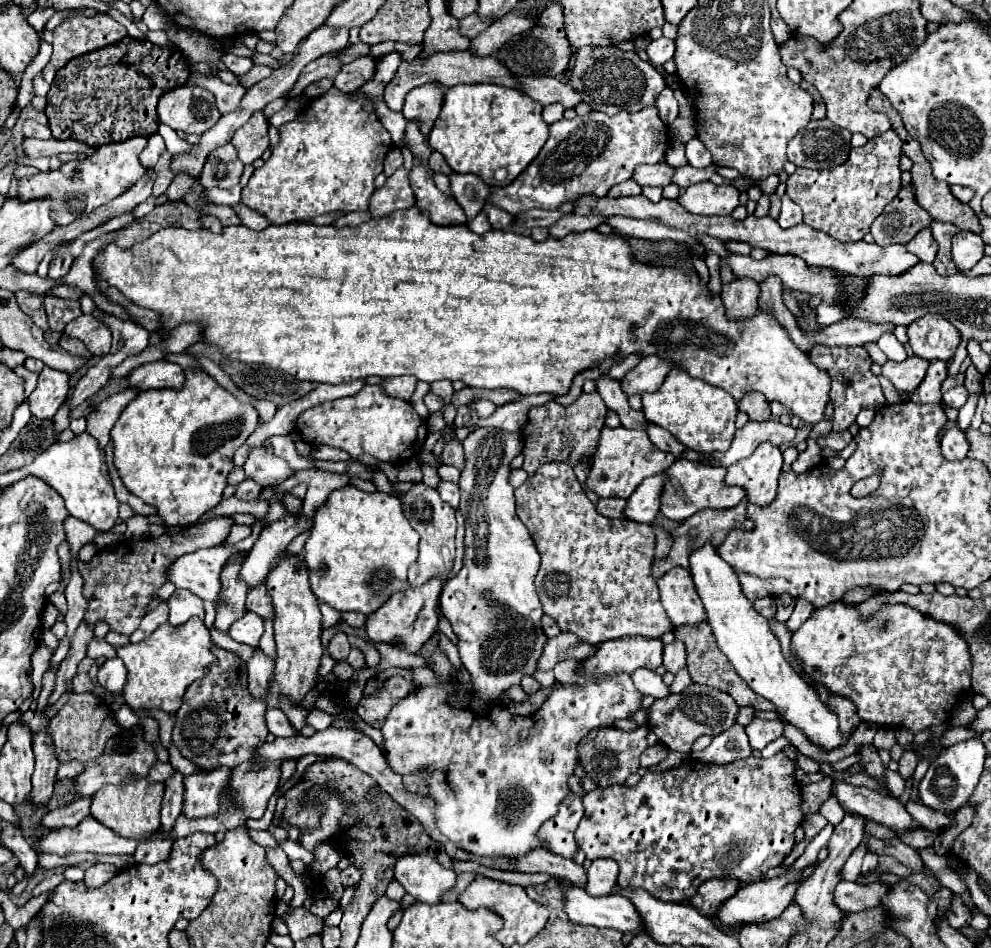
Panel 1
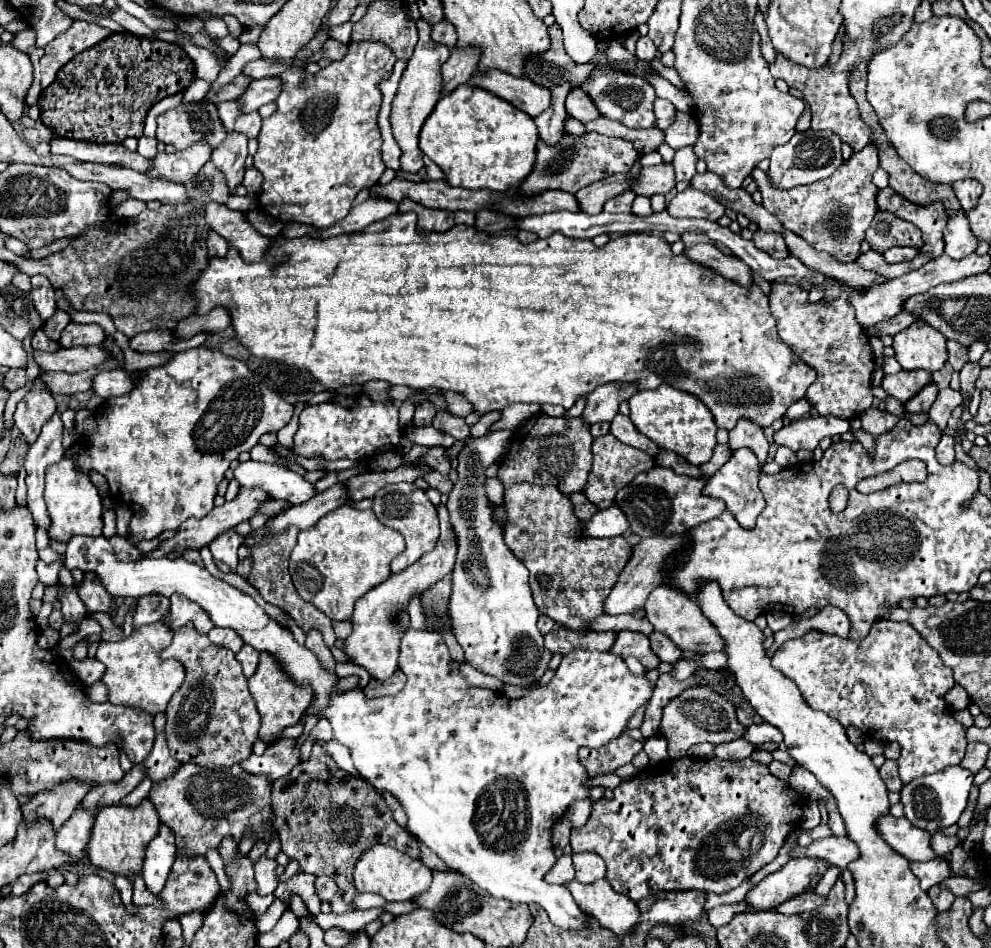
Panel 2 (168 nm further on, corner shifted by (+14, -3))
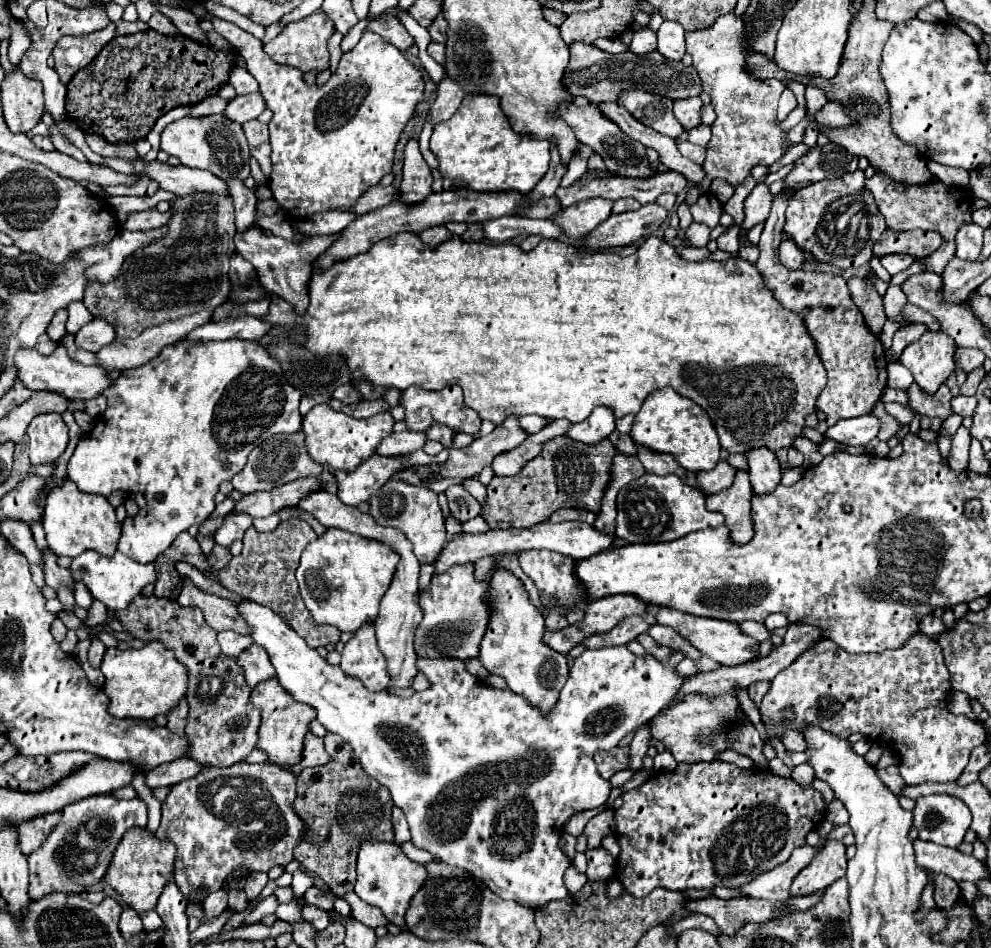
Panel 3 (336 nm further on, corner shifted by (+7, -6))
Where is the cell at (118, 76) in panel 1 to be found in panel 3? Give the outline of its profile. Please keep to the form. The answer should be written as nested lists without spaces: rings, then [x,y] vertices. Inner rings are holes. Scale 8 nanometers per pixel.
[[[153,30],[125,34],[113,38],[99,56],[79,70],[67,84],[67,116],[85,134],[99,134],[107,142],[135,142],[149,134],[155,120],[181,104],[195,104],[205,96],[217,94],[217,90],[227,82],[229,70],[233,68],[231,52],[221,52],[207,48],[187,36],[163,36]]]

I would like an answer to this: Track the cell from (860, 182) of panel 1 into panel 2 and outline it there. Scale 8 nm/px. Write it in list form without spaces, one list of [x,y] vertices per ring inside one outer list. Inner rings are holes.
[[[870,143],[866,149],[854,153],[850,161],[842,163],[826,181],[816,181],[810,185],[798,185],[796,189],[780,191],[768,185],[766,173],[758,167],[752,171],[752,179],[758,183],[764,207],[776,215],[786,229],[798,233],[814,249],[826,251],[842,263],[852,263],[858,257],[860,245],[864,241],[864,231],[870,227],[878,207],[876,207],[876,185],[872,183],[872,171],[878,169],[878,151]]]

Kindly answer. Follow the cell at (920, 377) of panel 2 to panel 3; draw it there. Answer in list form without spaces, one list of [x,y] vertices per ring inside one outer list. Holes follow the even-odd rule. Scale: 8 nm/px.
[[[911,384],[907,390],[907,396],[909,396],[909,406],[915,412],[919,412],[921,416],[931,416],[931,418],[939,416],[941,420],[945,420],[949,414],[953,414],[951,406],[949,406],[953,394],[945,384],[941,384],[941,388],[933,394],[921,392],[921,388],[917,388],[917,384]]]

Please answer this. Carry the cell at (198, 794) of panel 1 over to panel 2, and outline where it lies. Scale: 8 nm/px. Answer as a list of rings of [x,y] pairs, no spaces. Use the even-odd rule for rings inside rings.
[[[184,763],[168,779],[152,783],[148,799],[160,821],[174,833],[176,849],[186,855],[204,857],[208,849],[220,847],[224,837],[240,843],[246,831],[254,831],[254,841],[270,843],[276,835],[272,825],[272,781],[266,775],[246,773],[240,765],[208,769],[196,763]]]

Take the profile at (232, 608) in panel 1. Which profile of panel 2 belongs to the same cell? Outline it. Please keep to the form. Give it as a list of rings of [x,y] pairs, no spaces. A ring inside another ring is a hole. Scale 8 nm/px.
[[[228,529],[228,531],[220,533],[208,547],[216,561],[228,563],[234,571],[238,565],[238,547],[242,545],[242,541],[244,541],[242,535],[238,535],[234,529]]]

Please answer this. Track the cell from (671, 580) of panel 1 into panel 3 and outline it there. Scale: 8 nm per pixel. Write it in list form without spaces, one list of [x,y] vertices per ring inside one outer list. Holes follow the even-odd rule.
[[[657,608],[655,618],[661,626],[671,626],[673,630],[677,630],[703,656],[709,656],[723,666],[745,664],[749,660],[755,660],[755,656],[759,652],[759,642],[745,636],[735,622],[725,622],[725,620],[715,620],[715,618],[697,618],[697,616],[689,616],[685,612],[677,612],[675,608]]]

